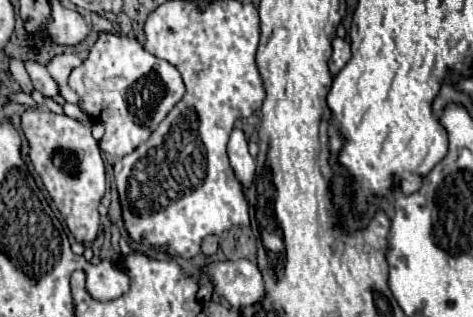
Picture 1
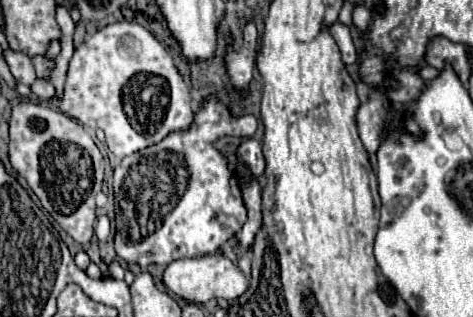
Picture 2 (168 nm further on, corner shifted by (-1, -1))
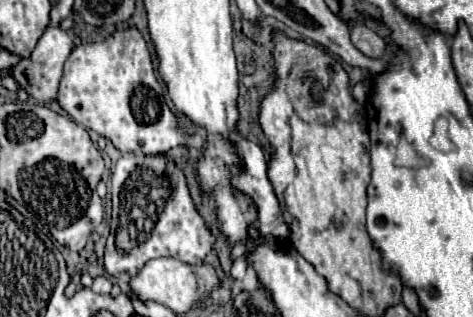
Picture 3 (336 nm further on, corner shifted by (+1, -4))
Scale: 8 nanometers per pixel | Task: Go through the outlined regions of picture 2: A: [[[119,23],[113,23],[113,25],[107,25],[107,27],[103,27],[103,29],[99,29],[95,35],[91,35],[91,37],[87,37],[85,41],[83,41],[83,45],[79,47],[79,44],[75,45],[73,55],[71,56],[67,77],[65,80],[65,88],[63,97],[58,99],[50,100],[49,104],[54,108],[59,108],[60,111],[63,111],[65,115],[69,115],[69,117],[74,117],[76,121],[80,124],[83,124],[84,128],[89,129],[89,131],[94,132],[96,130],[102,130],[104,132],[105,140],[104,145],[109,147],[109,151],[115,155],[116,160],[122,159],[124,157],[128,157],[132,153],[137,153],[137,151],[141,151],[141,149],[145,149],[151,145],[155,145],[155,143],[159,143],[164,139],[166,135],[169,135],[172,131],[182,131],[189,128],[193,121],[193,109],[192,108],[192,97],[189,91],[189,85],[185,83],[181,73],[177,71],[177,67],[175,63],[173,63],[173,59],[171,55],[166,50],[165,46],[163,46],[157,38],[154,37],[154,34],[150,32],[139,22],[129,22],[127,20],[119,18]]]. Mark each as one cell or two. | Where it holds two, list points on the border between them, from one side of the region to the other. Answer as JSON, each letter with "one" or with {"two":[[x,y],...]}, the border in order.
{"A":"one"}

